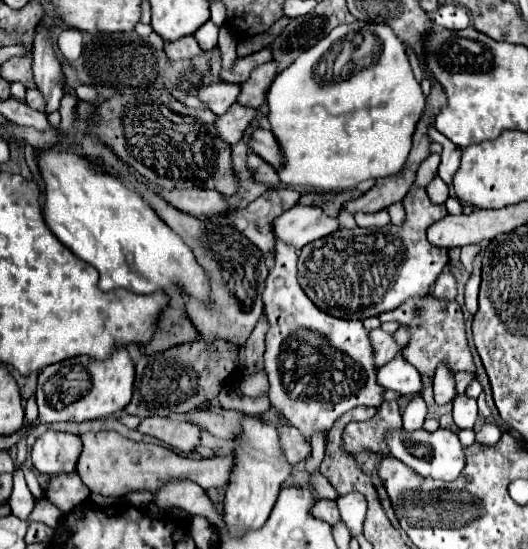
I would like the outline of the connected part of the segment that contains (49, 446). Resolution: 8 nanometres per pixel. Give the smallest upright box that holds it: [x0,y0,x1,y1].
[31,430,81,476]

